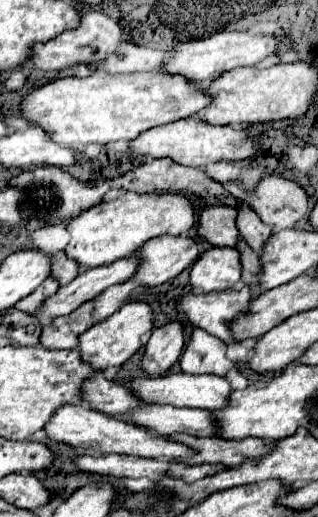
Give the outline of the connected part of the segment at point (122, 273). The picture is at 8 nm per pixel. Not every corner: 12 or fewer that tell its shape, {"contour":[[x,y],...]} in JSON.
{"contour":[[137,255],[87,269],[59,287],[41,321],[69,315],[105,289],[131,279]]}

